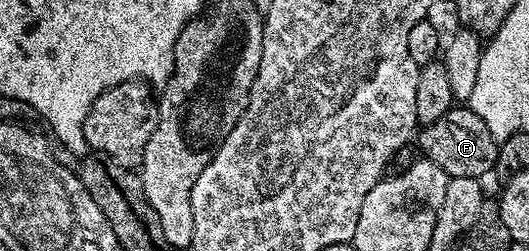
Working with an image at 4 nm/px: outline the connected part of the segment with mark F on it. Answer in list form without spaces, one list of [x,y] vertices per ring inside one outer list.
[[[452,106],[437,122],[426,125],[418,133],[417,147],[424,157],[432,160],[450,178],[483,178],[495,167],[499,145],[495,135],[489,134],[489,128],[470,106]]]

